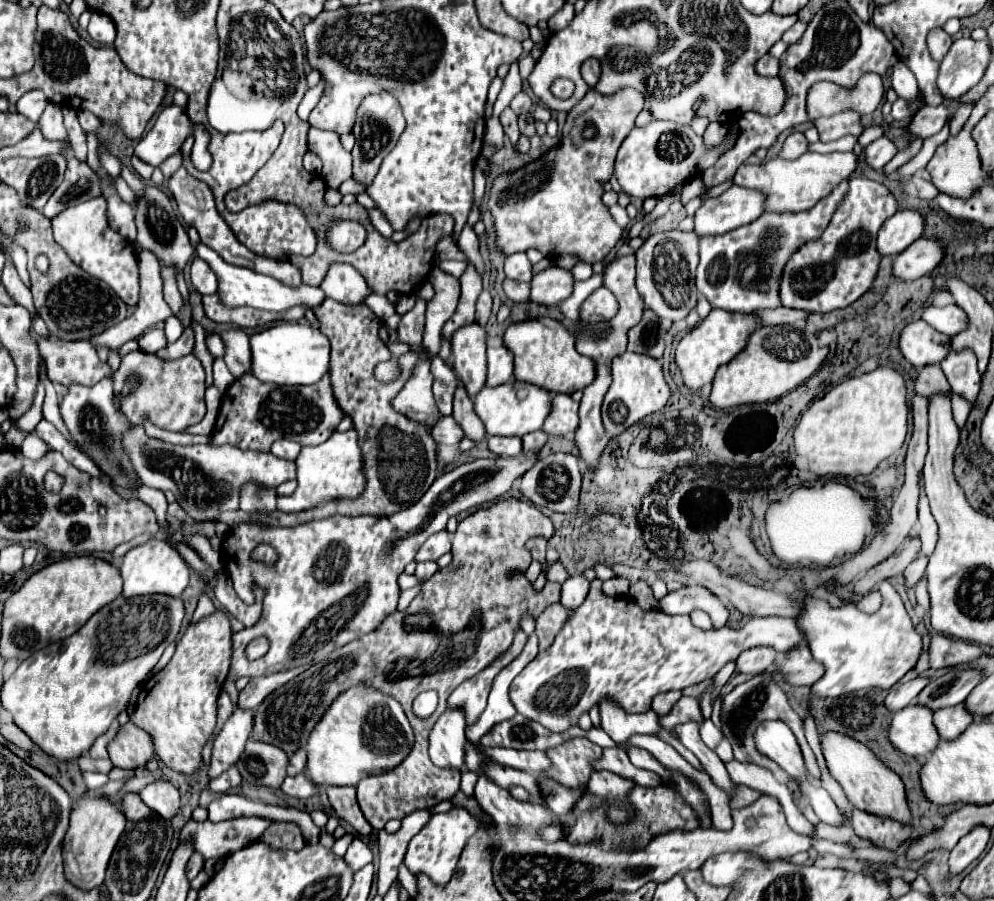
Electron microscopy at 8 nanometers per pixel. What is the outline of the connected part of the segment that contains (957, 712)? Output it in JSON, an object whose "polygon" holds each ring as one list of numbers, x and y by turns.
{"polygon":[[963,702,959,706,951,706,951,710,937,710,933,718,943,740,955,740,975,720,967,710,963,710]]}

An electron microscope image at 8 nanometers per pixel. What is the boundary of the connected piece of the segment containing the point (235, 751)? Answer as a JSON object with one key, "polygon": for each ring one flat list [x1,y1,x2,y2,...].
{"polygon":[[235,710,233,716,225,722,223,730,213,740,211,762,207,768,209,780,223,774,227,768,235,766,245,742,249,740,253,728,253,714,249,710]]}

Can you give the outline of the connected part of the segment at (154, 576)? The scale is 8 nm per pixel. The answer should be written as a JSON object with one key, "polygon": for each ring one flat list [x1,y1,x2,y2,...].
{"polygon":[[151,538,145,544,139,544,131,548,121,564,121,576,123,576,123,596,141,596,141,594,169,594,169,596,181,596,181,592,189,584,189,566,183,562,183,556,175,550,175,546,167,540]]}

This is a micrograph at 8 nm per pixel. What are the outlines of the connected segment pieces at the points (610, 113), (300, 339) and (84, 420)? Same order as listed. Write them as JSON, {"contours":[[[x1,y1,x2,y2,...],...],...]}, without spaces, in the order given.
{"contours":[[[633,88,619,90,613,96,603,96,595,90,587,92,587,96,579,102,579,106,575,106,569,112,559,148,549,150,539,160,527,164,525,168,509,176,499,176,493,182,489,196,489,212,493,216,495,242,505,256,535,248,547,258,559,254,577,254,583,262,593,264,605,260,615,250,615,246,623,238,623,230,613,222,607,206,601,202,603,194,601,184,611,178,615,154,621,142,633,130,635,118,643,110,643,106,645,106,643,96]],[[285,322,275,324,249,338,251,342,251,374,261,382,275,382,283,386,315,384,329,372,329,338,309,324]],[[103,378,95,386,69,386,67,396,61,402,61,416,67,422,67,428,79,446,91,454,89,458,99,464,99,468,113,478,119,486,133,488,137,484,137,474,131,468,127,454,121,448,121,434,127,428,127,418,117,414,113,406,113,380]]]}

